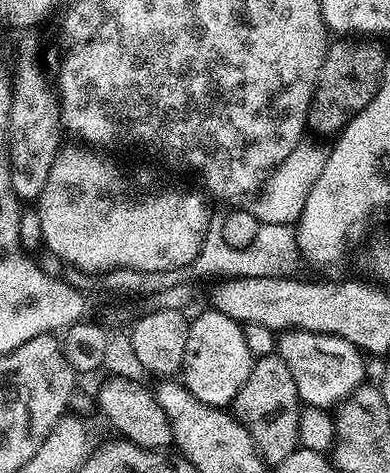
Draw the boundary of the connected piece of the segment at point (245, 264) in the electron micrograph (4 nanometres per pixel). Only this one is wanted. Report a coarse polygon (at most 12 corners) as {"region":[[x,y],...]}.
{"region":[[208,221],[199,278],[292,277],[301,257],[294,227],[262,224],[247,248]]}

